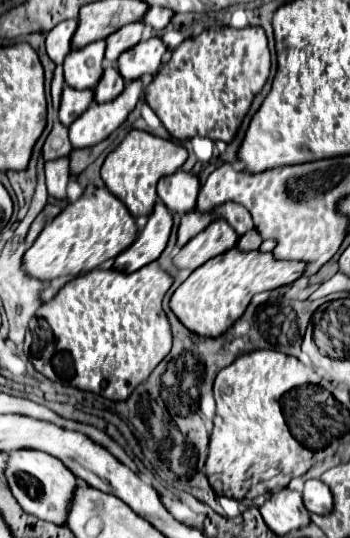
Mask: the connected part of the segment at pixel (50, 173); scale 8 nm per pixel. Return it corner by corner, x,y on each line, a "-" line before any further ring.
57,157
55,161
45,161
45,177
47,191
57,199
67,197
67,181
69,181
69,161
67,157

